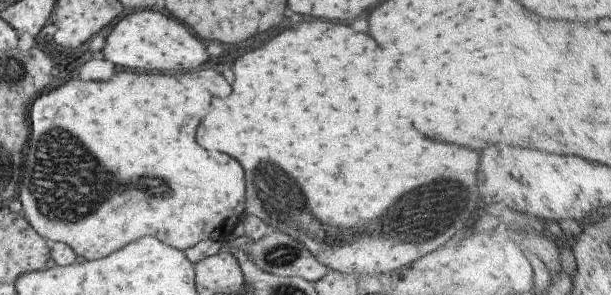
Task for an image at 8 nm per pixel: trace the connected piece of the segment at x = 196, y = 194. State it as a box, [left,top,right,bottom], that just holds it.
[17,68,244,260]

